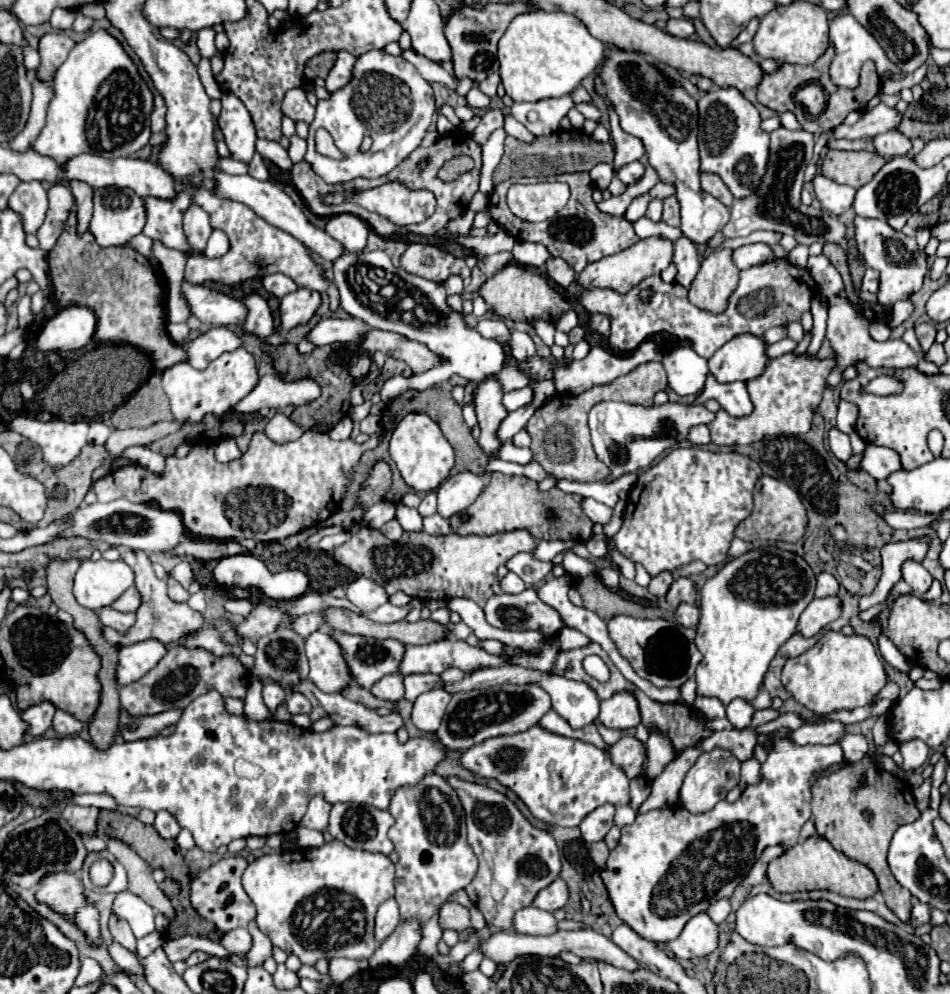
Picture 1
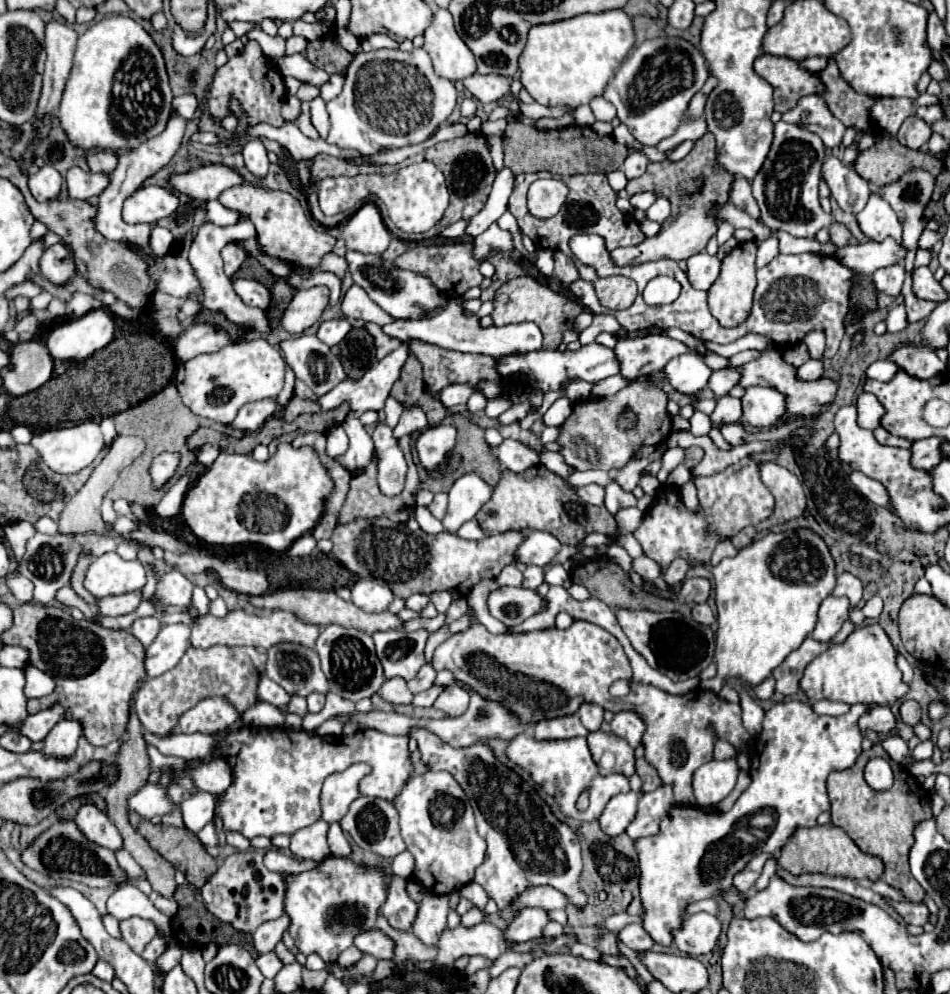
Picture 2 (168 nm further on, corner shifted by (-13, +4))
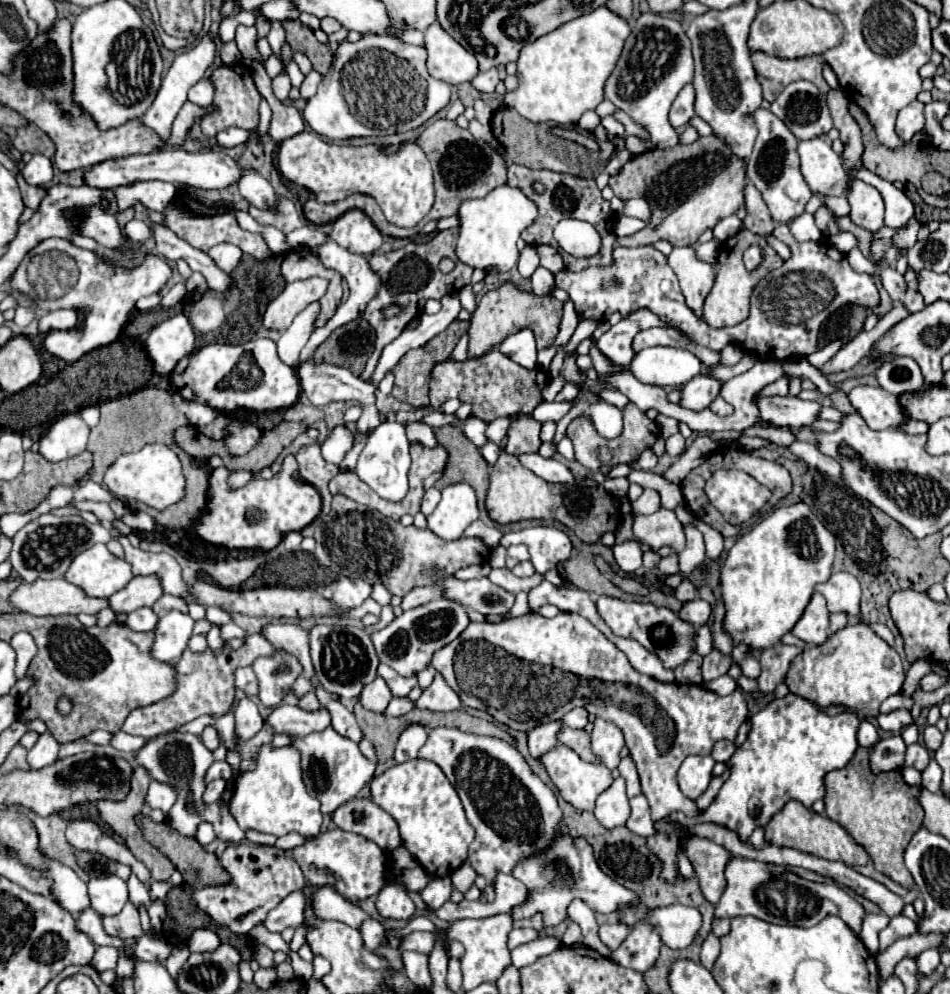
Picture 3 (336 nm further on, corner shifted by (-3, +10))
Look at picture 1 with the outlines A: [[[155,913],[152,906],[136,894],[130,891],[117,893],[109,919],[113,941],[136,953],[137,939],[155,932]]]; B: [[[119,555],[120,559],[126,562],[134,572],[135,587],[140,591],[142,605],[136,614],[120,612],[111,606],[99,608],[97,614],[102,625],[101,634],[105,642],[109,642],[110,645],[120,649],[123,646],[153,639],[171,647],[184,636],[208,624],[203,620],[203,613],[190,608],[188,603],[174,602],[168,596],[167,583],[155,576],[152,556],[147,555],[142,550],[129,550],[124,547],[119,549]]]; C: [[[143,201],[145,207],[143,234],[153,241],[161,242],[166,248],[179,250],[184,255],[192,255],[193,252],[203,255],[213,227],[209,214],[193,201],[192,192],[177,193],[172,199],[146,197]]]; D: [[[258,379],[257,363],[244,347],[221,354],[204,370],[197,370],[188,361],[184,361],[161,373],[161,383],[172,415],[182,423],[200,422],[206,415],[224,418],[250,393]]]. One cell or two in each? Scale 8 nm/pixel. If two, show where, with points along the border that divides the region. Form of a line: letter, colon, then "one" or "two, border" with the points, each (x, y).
A: two, border (112, 913), (121, 917), (127, 923), (136, 939)
B: two, border (136, 614), (131, 626), (121, 632), (108, 625), (102, 626)
C: two, border (192, 200), (183, 213), (182, 229), (185, 238), (194, 251)
D: one

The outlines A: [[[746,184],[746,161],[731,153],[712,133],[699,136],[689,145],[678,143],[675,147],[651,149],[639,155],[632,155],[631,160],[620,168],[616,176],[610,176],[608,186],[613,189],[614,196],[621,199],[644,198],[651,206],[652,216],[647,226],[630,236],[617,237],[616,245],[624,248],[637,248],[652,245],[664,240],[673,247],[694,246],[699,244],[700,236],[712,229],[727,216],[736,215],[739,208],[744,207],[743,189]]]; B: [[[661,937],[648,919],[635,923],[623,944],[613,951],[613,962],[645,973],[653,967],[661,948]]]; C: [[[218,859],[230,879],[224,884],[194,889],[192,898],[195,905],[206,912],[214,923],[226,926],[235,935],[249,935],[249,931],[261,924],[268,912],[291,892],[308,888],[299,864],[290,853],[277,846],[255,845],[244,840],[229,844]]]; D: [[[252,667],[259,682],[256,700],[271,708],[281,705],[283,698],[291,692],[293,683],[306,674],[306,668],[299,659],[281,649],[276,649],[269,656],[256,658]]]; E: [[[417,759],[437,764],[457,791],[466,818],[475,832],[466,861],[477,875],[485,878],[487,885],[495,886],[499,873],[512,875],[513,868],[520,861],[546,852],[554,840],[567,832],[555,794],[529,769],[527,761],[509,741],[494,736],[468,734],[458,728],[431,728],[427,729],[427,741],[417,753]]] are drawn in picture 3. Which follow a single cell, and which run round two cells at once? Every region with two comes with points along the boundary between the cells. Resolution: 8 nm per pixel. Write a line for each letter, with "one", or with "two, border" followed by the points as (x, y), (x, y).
A: one
B: one
C: one
D: one
E: one

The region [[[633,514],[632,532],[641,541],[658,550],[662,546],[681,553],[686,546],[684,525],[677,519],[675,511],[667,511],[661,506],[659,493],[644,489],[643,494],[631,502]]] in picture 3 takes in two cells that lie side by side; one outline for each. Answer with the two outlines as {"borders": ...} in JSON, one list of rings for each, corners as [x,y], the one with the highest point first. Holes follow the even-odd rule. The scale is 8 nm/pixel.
{"borders":[[[[644,489],[643,494],[634,502],[631,502],[631,514],[633,515],[649,515],[662,508],[659,493],[653,489]]],[[[663,507],[653,514],[633,515],[632,532],[637,541],[647,544],[653,551],[668,546],[673,548],[675,553],[681,553],[686,546],[684,525],[677,519],[675,511],[667,511]]]]}

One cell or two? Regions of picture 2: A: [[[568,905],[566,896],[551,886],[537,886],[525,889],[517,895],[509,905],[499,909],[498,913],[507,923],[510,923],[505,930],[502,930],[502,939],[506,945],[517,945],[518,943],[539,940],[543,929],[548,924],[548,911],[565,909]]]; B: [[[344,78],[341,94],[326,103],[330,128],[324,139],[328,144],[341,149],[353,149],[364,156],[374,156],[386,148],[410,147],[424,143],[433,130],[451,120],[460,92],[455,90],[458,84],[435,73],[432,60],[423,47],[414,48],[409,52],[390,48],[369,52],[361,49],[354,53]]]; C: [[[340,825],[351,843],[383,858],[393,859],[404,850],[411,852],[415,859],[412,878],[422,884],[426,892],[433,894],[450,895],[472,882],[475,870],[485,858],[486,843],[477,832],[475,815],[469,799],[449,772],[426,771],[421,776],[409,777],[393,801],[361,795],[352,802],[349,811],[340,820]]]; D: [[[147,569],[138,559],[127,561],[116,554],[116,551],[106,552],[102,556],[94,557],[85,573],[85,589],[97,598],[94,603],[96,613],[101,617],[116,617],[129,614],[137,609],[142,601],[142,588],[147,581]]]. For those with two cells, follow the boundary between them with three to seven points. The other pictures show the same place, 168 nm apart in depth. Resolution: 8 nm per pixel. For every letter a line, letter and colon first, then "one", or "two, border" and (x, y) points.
A: two, border (547, 911), (533, 906), (525, 907), (509, 922)
B: one
C: two, border (392, 801), (392, 805), (398, 813), (399, 832), (406, 849)
D: two, border (140, 592), (133, 591), (107, 595), (97, 599)

